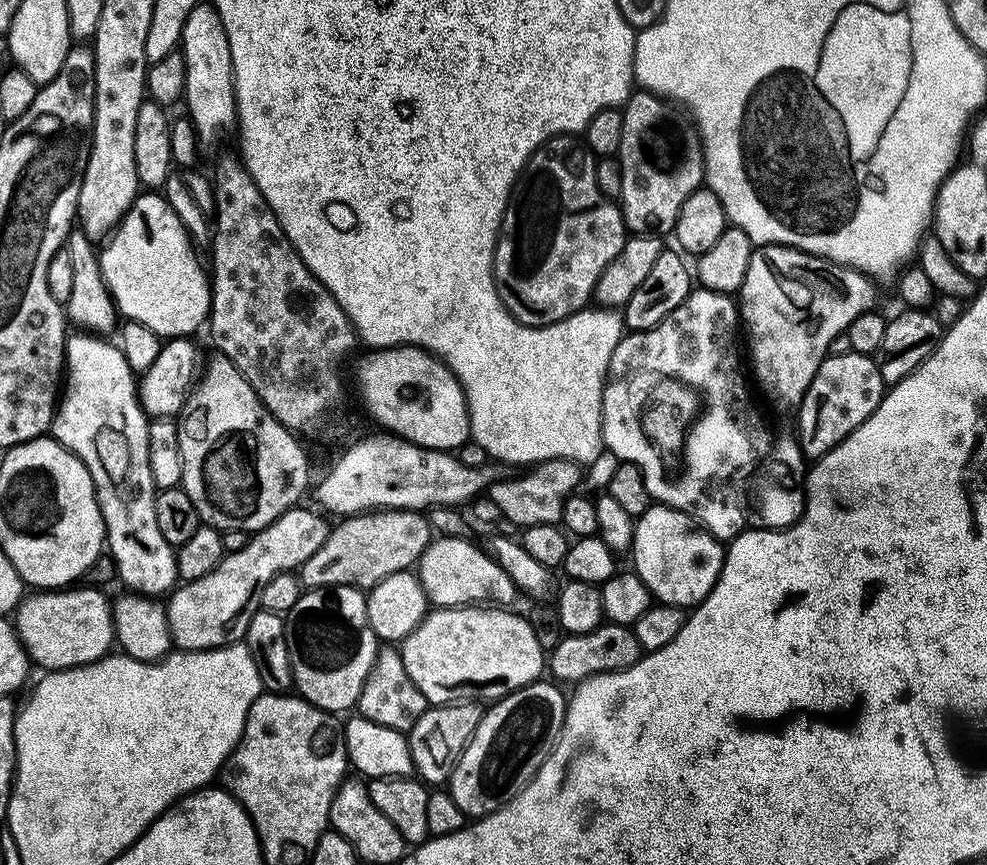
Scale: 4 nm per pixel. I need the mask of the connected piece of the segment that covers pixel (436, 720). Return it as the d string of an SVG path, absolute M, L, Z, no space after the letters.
M476 702L462 704L441 704L429 707L422 718L412 727L410 743L412 757L416 766L415 773L429 786L444 786L452 779L468 743L474 738L478 726L484 721L485 709Z

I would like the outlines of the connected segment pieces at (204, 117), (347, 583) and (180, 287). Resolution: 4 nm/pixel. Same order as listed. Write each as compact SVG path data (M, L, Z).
M201 2L190 14L186 30L180 39L185 58L186 82L183 99L188 104L186 116L192 121L199 143L216 144L238 124L236 111L236 75L226 26L211 3Z
M365 512L363 516L341 519L337 524L340 525L329 531L326 546L299 569L298 576L305 589L377 588L386 578L415 569L434 541L427 515L419 512Z
M163 195L137 196L134 206L124 215L120 227L104 246L99 253L100 269L116 304L116 311L125 321L148 327L161 338L192 338L203 324L205 327L209 323L214 299L214 284L209 269L206 264L204 269L196 244Z

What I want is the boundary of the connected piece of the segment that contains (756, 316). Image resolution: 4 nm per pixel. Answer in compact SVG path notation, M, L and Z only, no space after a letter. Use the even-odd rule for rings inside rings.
M770 244L760 246L753 251L752 261L749 262L749 270L745 275L745 282L738 293L738 307L742 317L743 327L746 329L746 344L752 347L752 360L756 363L756 380L760 383L760 388L772 399L772 404L776 408L781 408L784 412L795 413L802 406L822 362L828 359L828 351L833 340L839 335L847 333L848 328L854 325L862 315L868 312L877 311L876 303L880 300L880 292L877 281L870 276L863 276L860 272L855 272L852 268L845 268L842 264L834 264L830 260L821 260L819 256L812 256L809 252L800 252L797 248L785 248L783 244Z

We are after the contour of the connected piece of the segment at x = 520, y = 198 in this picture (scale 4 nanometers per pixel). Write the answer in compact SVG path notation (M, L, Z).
M559 136L546 142L537 150L534 158L525 166L516 189L512 191L512 200L508 203L508 209L504 215L504 225L500 227L500 243L496 246L496 289L502 302L508 307L509 314L519 324L525 324L527 328L546 329L552 324L568 320L579 312L585 311L593 303L598 282L602 274L606 274L606 266L610 266L610 262L614 262L614 258L618 258L618 254L622 254L622 250L628 245L630 233L624 222L624 213L613 201L602 194L598 186L597 163L597 157L588 151L587 143L583 139L576 136Z

